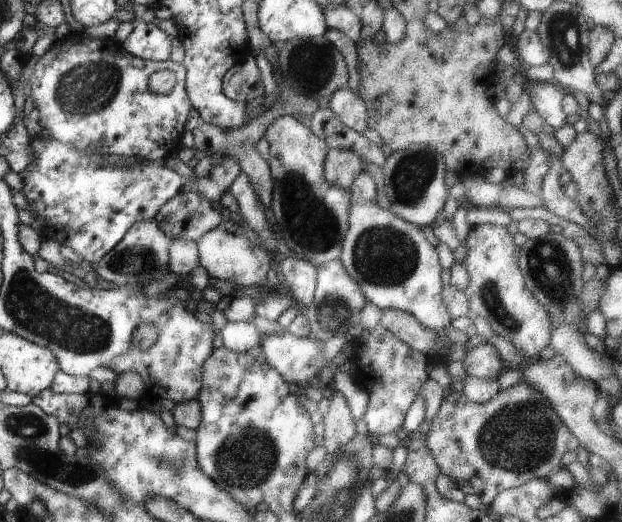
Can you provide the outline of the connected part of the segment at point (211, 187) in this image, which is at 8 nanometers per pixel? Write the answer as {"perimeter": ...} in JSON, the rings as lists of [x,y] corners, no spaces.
{"perimeter":[[[46,130],[40,136],[31,138],[32,162],[30,166],[20,174],[24,180],[22,194],[32,204],[32,218],[44,222],[39,236],[60,243],[61,246],[68,246],[80,255],[82,260],[87,260],[92,265],[101,262],[106,254],[117,247],[117,244],[125,238],[126,234],[134,225],[139,225],[146,220],[155,220],[166,203],[172,198],[184,192],[194,192],[203,199],[213,204],[220,202],[222,196],[231,189],[231,186],[241,177],[241,166],[236,159],[223,157],[218,164],[212,164],[209,173],[201,178],[194,179],[180,176],[178,172],[165,166],[157,166],[154,162],[142,162],[134,166],[102,166],[105,156],[98,152],[86,152],[76,150],[68,144],[53,139]]]}

